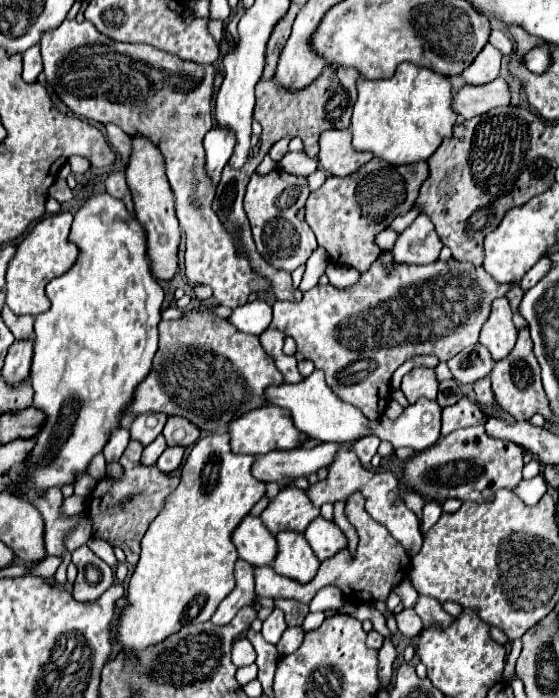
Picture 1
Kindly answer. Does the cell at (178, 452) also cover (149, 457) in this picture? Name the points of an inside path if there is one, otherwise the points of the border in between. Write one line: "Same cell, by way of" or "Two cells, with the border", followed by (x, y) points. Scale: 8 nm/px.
Two cells, with the border (156, 465), (158, 459), (160, 458), (160, 455), (162, 455), (162, 453), (166, 450), (166, 447), (169, 446)

